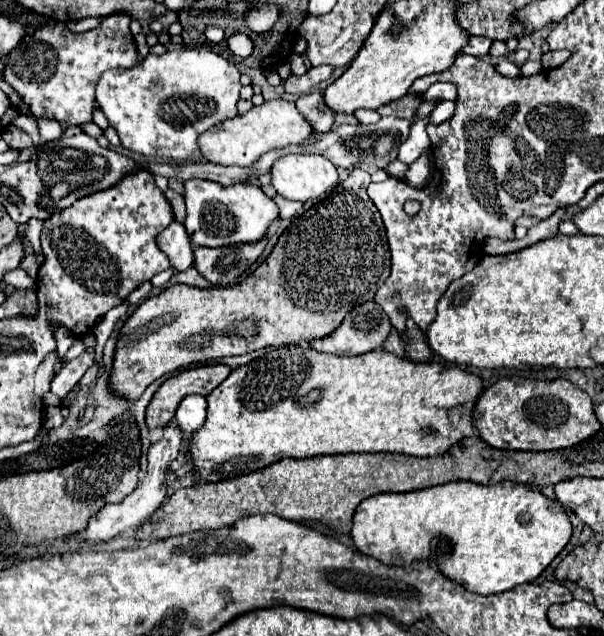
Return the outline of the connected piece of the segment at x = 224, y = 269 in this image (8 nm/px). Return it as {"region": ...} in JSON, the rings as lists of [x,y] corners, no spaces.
{"region":[[[268,237],[256,243],[238,243],[220,249],[198,247],[194,251],[194,267],[214,287],[228,287],[240,281],[244,271],[262,255],[266,243]]]}

